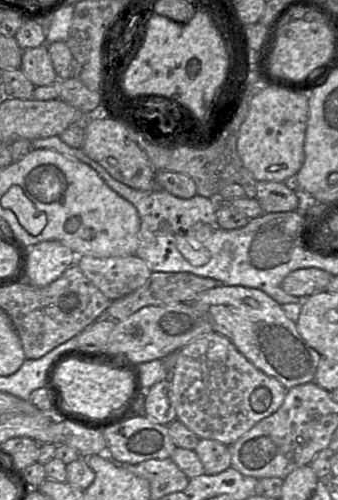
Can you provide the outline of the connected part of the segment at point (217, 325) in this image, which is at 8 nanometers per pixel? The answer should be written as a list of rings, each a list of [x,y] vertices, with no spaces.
[[[220,286],[183,303],[204,311],[213,332],[227,337],[256,368],[276,378],[285,388],[314,381],[322,356],[304,341],[296,323],[286,316],[281,305],[263,291],[242,286]]]

